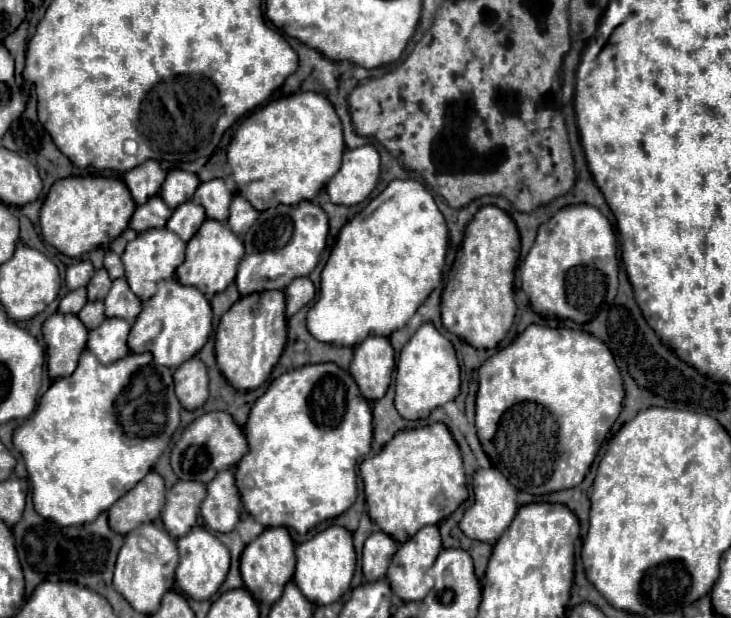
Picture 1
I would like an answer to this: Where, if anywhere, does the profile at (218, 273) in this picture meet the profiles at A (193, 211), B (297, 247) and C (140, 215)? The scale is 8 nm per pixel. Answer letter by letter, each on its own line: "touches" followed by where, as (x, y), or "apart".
A: touches (197, 230)
B: touches (241, 259)
C: apart

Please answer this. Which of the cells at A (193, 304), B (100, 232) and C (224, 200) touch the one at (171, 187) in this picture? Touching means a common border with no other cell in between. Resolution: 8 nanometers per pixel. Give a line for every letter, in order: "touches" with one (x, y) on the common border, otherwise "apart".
A: apart
B: apart
C: touches (195, 190)

